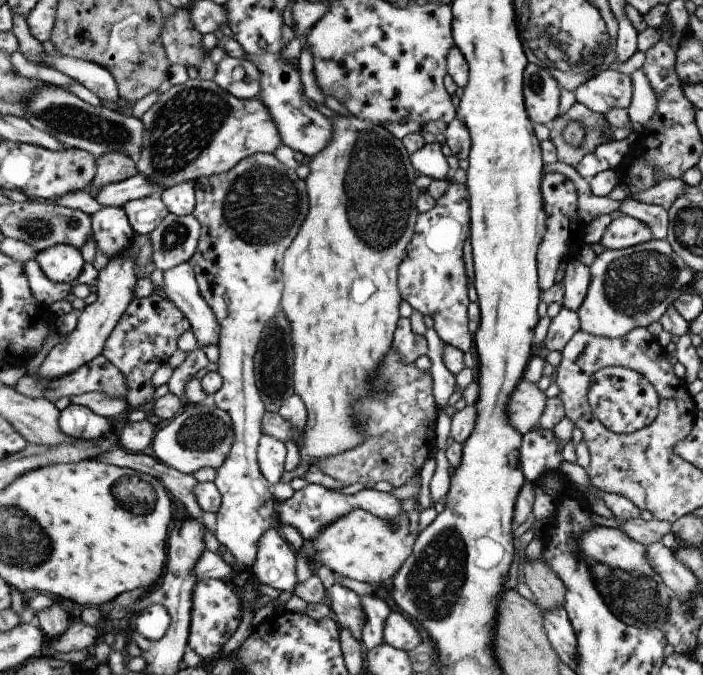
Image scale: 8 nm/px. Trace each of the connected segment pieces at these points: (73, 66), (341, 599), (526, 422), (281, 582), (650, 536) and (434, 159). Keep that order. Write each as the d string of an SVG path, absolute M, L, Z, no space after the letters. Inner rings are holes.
M47 53L39 58L39 62L72 77L94 93L100 101L114 103L120 98L119 89L110 72L94 62Z
M321 566L315 572L327 591L327 603L334 620L339 627L348 628L356 640L362 641L362 626L365 623L365 613L361 606L362 596L338 584L334 573L328 568Z
M520 380L514 388L510 402L508 402L508 420L513 428L524 435L538 424L544 410L548 396L536 384Z
M269 529L258 542L256 563L252 574L257 580L277 592L295 593L298 584L296 575L296 551L276 529Z
M641 518L632 520L619 520L618 528L624 532L631 540L650 546L657 541L661 541L665 534L672 533L672 522L665 522L652 518L649 522L645 522Z
M435 141L433 144L424 144L410 155L412 166L416 172L430 176L433 180L443 180L448 174L449 165L441 145Z

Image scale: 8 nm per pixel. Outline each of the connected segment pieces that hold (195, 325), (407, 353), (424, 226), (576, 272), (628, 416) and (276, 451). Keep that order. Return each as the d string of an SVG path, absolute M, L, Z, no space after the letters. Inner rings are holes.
M189 263L178 264L172 270L164 272L163 295L178 306L178 310L188 318L191 331L196 336L195 350L203 346L218 346L220 326L210 306L196 292L197 283L192 266Z
M409 318L398 320L393 347L394 350L398 350L402 362L406 362L406 364L414 364L420 356L424 356L428 352L428 342L425 336L414 334Z
M454 181L448 190L436 200L434 208L419 214L414 237L402 264L398 268L398 291L414 310L423 316L432 316L433 330L445 344L452 344L462 353L473 346L472 333L468 328L467 309L468 280L463 260L464 241L470 234L469 195L467 186Z
M577 260L570 261L564 277L563 306L577 312L584 302L590 284L590 268Z
M610 366L597 371L589 380L587 398L595 418L618 434L642 430L659 414L659 397L654 386L629 367Z
M262 436L257 449L257 460L262 476L272 487L280 482L285 474L286 454L283 441L272 436Z

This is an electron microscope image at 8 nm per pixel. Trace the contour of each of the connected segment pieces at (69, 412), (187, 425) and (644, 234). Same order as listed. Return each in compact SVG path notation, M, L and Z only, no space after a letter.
M70 403L60 411L60 430L76 441L98 441L110 430L110 419L102 418L81 405Z
M209 401L184 407L166 428L156 430L151 446L156 460L169 468L190 475L205 467L218 470L228 458L232 444L234 424L230 414Z
M625 215L612 220L602 236L601 243L606 248L605 250L617 250L638 246L652 239L654 239L652 230L647 225L636 218Z

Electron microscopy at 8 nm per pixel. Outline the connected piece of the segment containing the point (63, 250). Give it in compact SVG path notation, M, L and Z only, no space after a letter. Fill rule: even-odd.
M58 244L40 250L34 258L48 280L54 283L71 283L80 276L85 261L81 250Z

